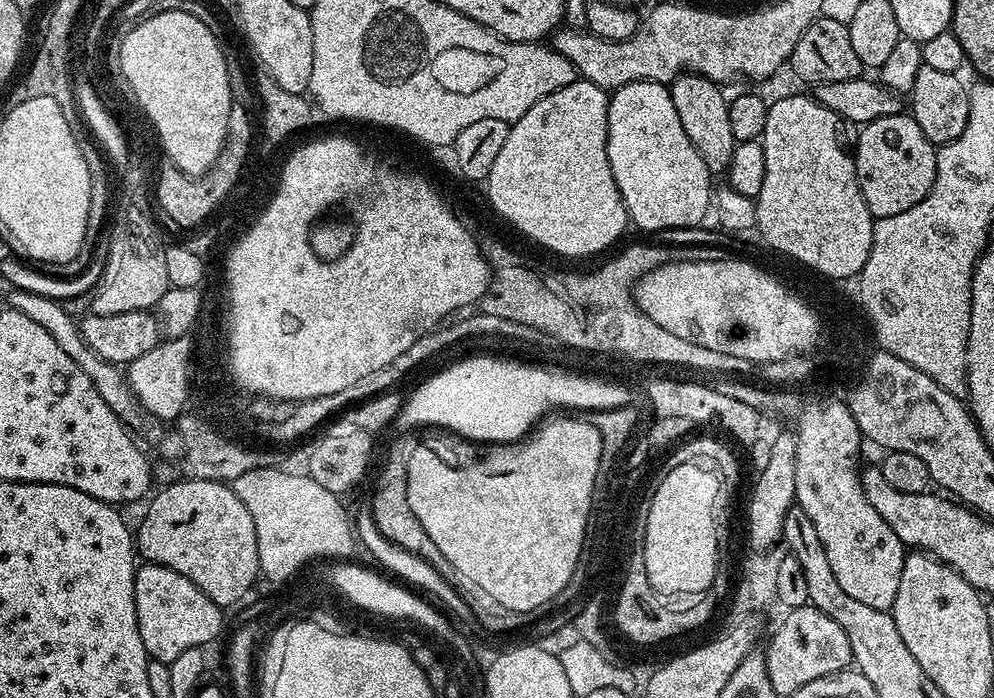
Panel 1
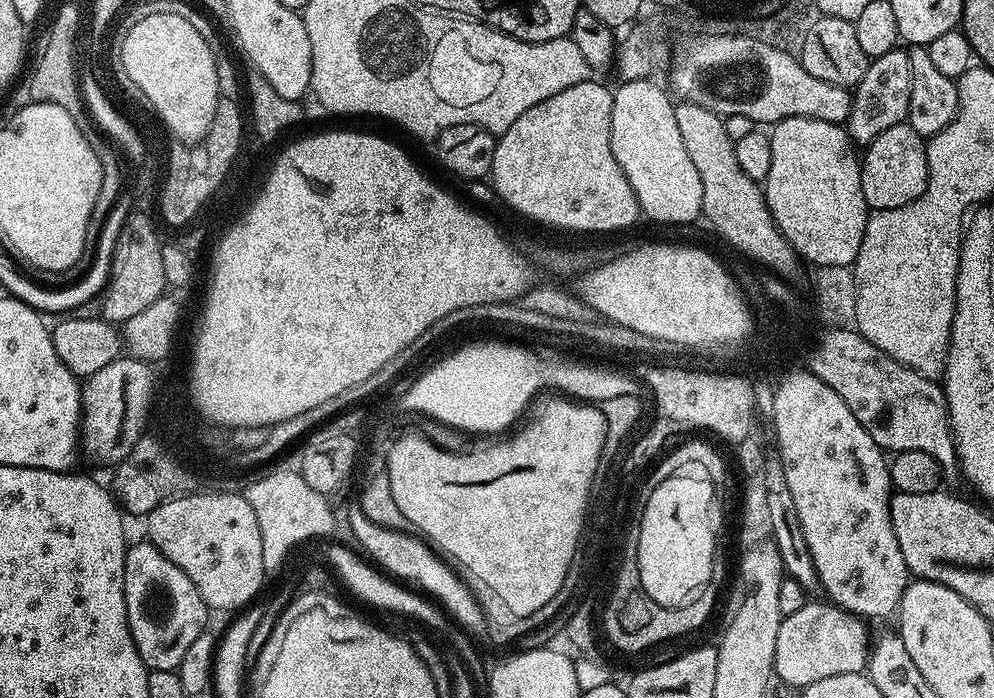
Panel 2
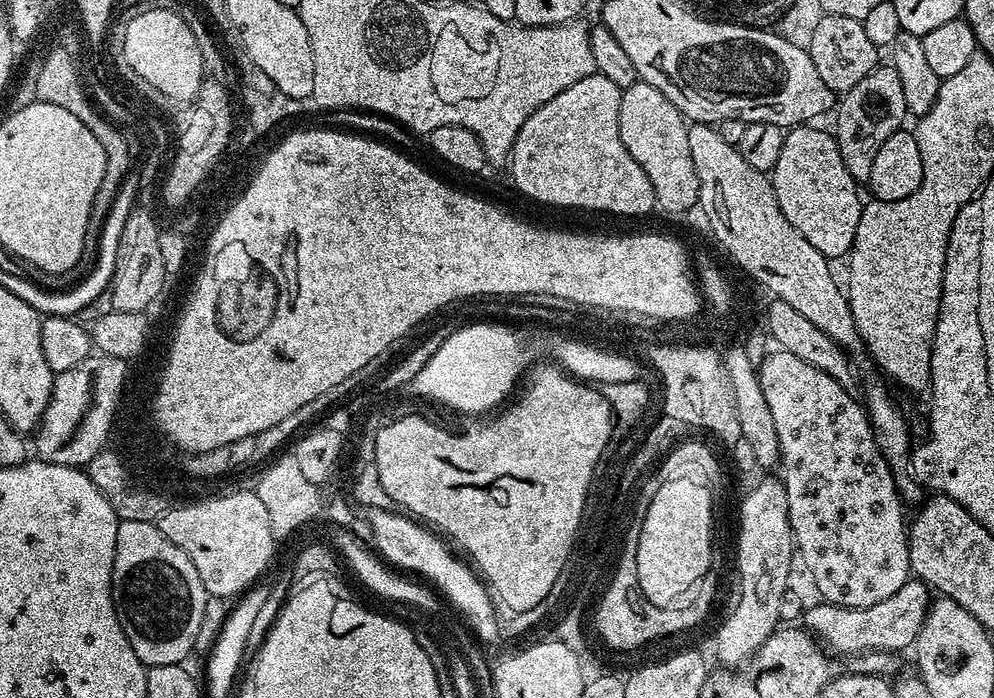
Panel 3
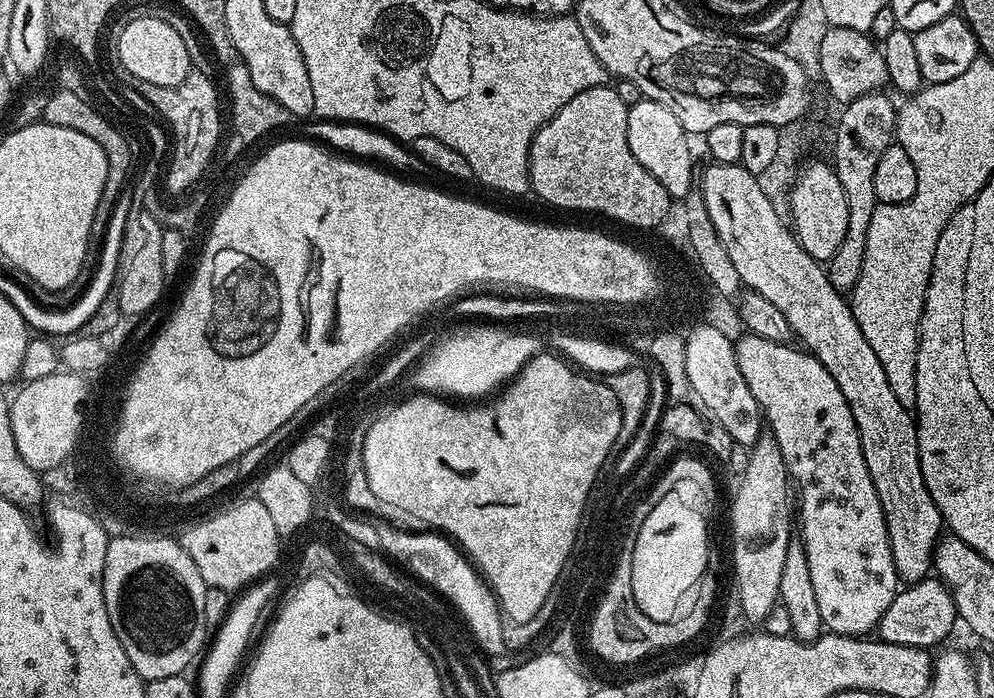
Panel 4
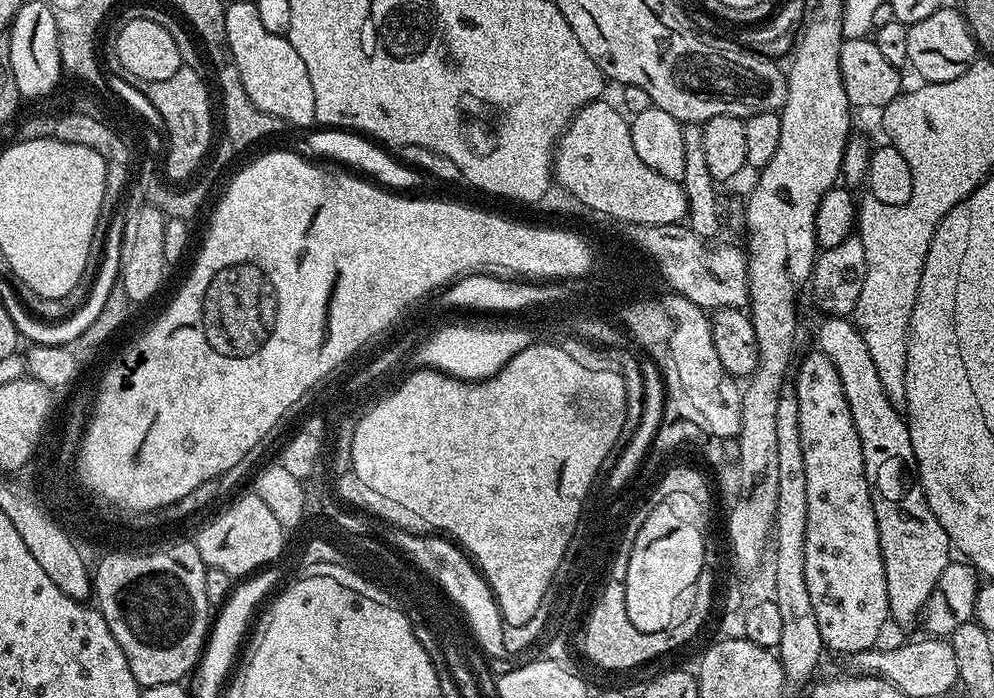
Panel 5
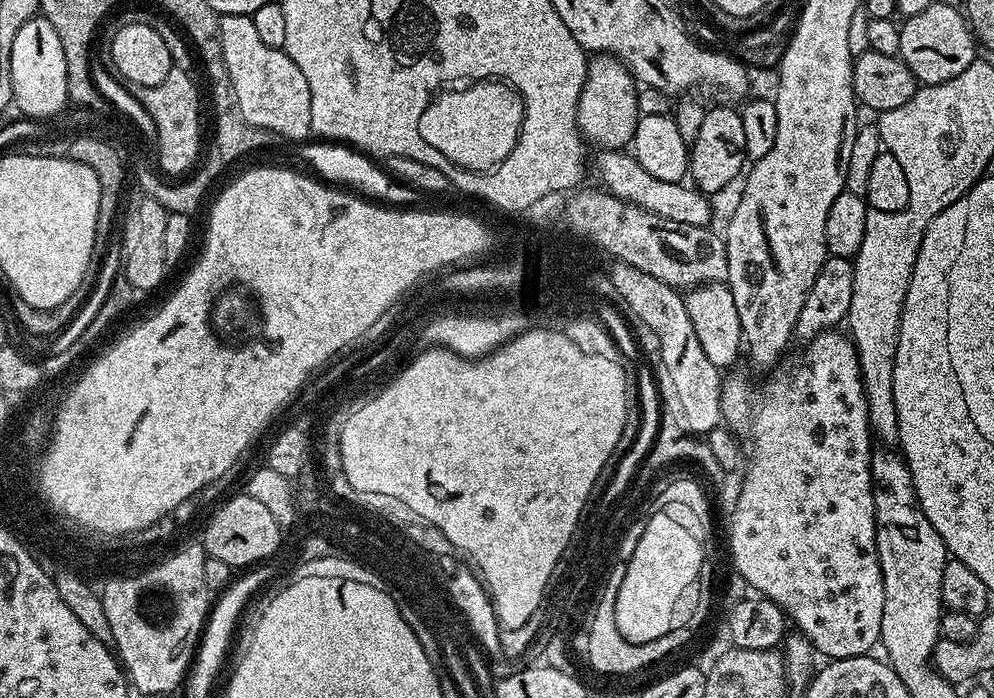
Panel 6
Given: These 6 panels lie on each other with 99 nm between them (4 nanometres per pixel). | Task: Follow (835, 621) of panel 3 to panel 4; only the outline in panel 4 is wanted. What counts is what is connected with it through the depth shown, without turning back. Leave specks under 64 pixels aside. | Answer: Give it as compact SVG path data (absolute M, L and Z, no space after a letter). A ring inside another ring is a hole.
M925 578L897 591L894 602L890 602L890 606L886 606L886 614L882 614L878 636L891 644L932 650L935 644L945 643L943 640L951 634L955 624L958 624L958 617L950 590L938 578Z

